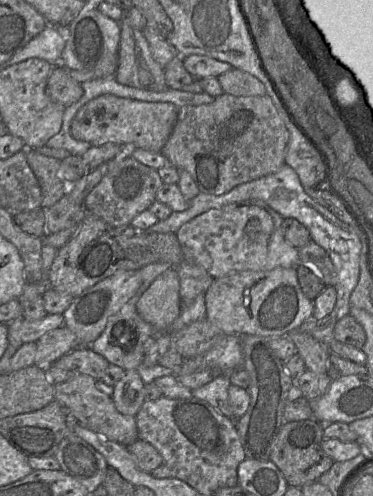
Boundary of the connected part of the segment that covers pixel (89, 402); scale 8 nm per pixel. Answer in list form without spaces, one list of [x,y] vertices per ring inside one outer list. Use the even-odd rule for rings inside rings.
[[[75,374],[70,380],[54,385],[54,398],[65,406],[83,427],[110,441],[129,446],[139,439],[134,416],[120,413],[107,394],[96,387],[96,380],[85,374]]]

